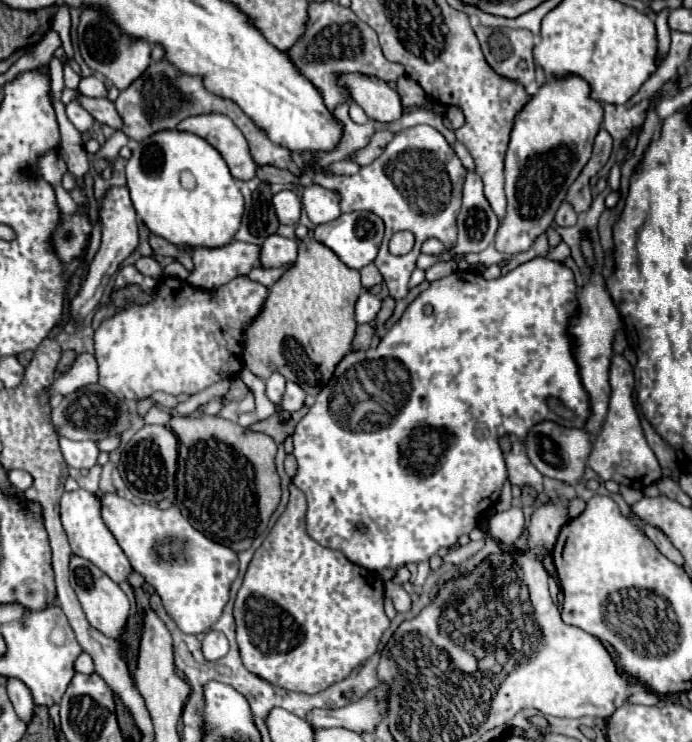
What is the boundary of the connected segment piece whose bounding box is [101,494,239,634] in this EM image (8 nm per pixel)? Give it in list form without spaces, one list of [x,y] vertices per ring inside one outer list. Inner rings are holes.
[[[101,494],[101,512],[133,570],[155,588],[177,628],[185,634],[207,632],[229,602],[231,584],[239,574],[237,552],[195,530],[177,506],[161,510],[151,504],[137,506],[117,494]]]

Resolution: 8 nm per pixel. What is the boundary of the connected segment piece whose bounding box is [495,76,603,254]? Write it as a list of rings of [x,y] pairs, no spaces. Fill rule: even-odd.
[[[547,76],[545,84],[517,112],[505,154],[507,212],[495,236],[499,252],[529,250],[533,240],[551,226],[567,188],[591,158],[601,124],[603,104],[591,98],[591,86],[581,76]]]

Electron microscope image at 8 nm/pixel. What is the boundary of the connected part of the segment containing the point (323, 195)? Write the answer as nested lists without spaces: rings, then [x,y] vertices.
[[[307,186],[305,188],[303,208],[315,226],[331,222],[341,214],[339,200],[337,200],[335,192],[327,190],[323,186]]]

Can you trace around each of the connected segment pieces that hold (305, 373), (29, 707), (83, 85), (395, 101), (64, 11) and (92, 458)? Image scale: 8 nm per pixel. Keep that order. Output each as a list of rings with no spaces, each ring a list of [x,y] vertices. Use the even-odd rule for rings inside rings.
[[[303,238],[299,242],[297,260],[269,288],[263,312],[247,330],[243,354],[245,368],[263,380],[273,372],[281,372],[285,380],[317,396],[329,382],[337,362],[351,348],[357,326],[353,320],[353,306],[359,294],[359,272],[347,268],[331,248],[323,248],[315,238]]]
[[[8,678],[5,688],[7,688],[9,700],[11,700],[17,716],[19,716],[25,724],[29,724],[31,718],[33,718],[33,708],[35,708],[35,704],[33,704],[33,700],[31,700],[31,694],[29,694],[27,686],[18,679]]]
[[[97,76],[81,78],[81,82],[79,82],[79,92],[85,94],[85,96],[91,96],[91,98],[105,98],[105,96],[107,96],[107,88],[105,88],[103,80],[97,78]]]
[[[341,74],[339,84],[349,92],[349,98],[357,102],[371,120],[393,122],[403,114],[399,94],[387,86],[387,82],[367,74]]]
[[[61,6],[53,18],[53,30],[61,36],[63,50],[67,58],[73,58],[73,48],[71,48],[71,38],[69,38],[69,8]]]
[[[59,438],[61,444],[61,452],[65,456],[65,462],[71,468],[93,468],[97,464],[97,456],[99,456],[99,448],[97,446],[89,446],[89,442],[75,442],[75,440],[67,440],[67,438]]]

